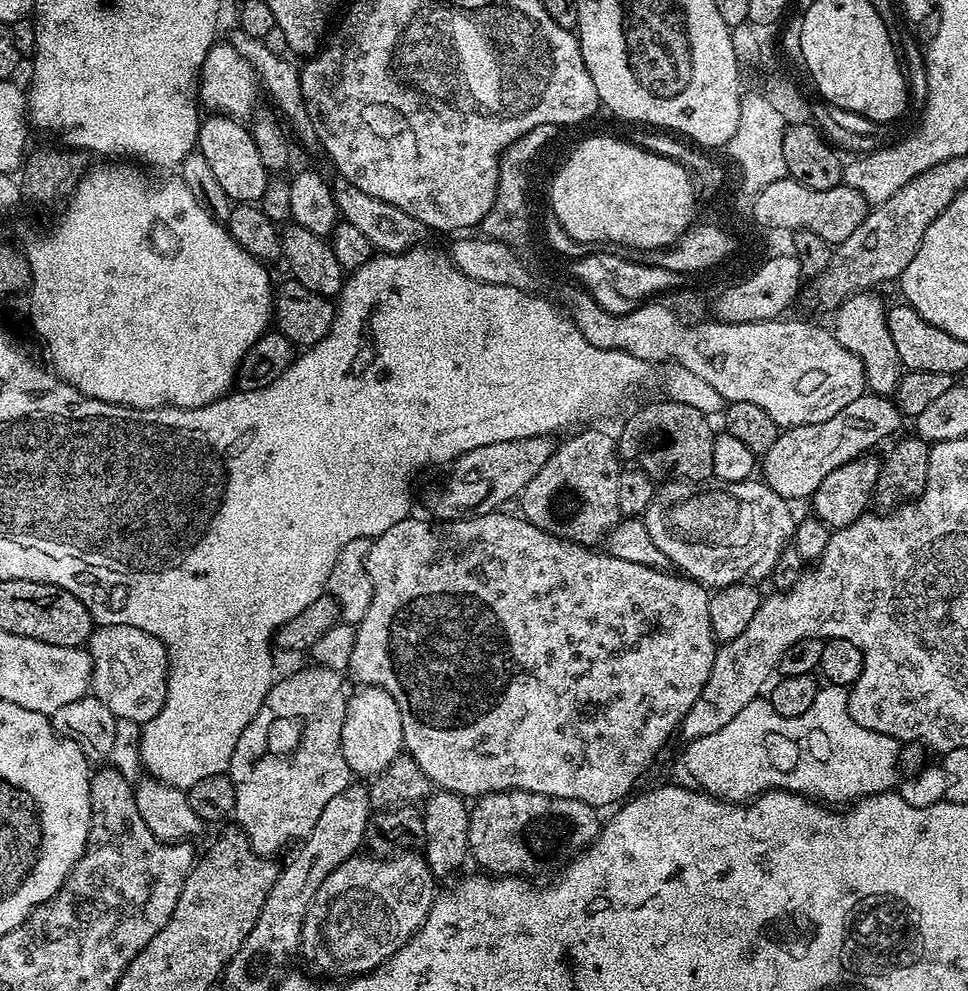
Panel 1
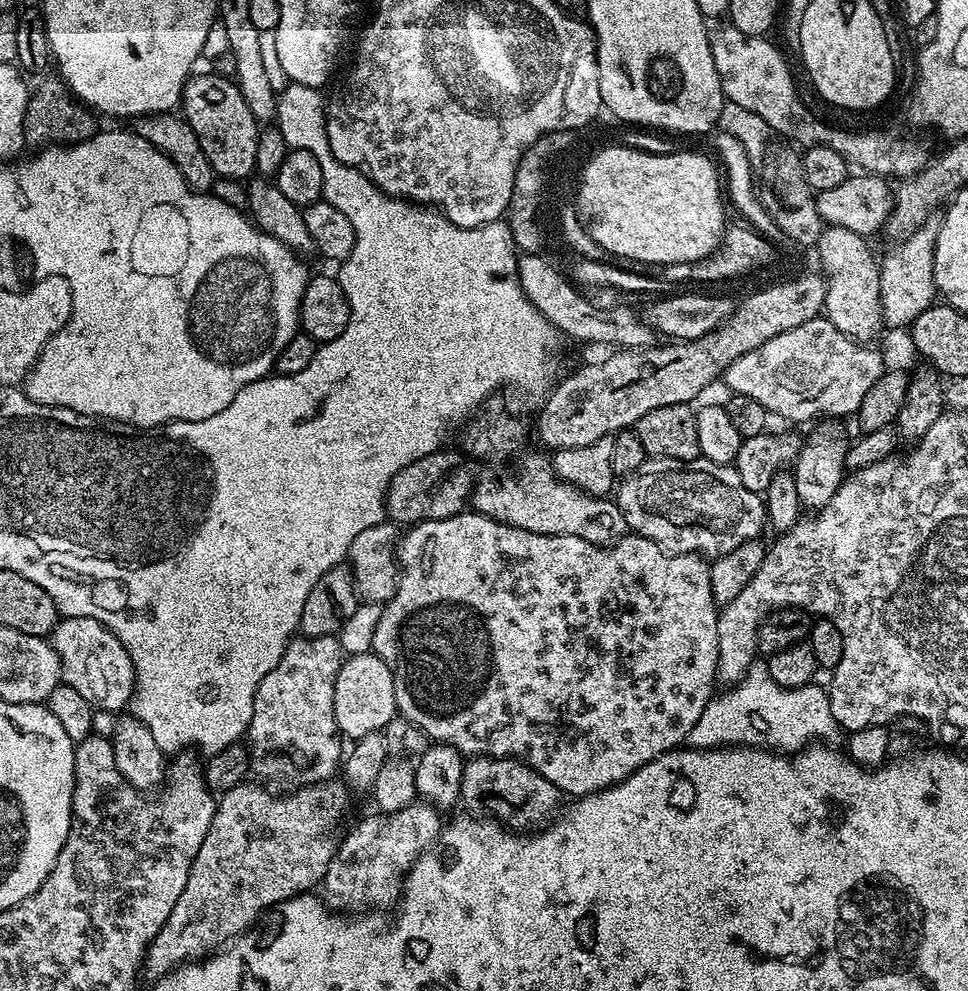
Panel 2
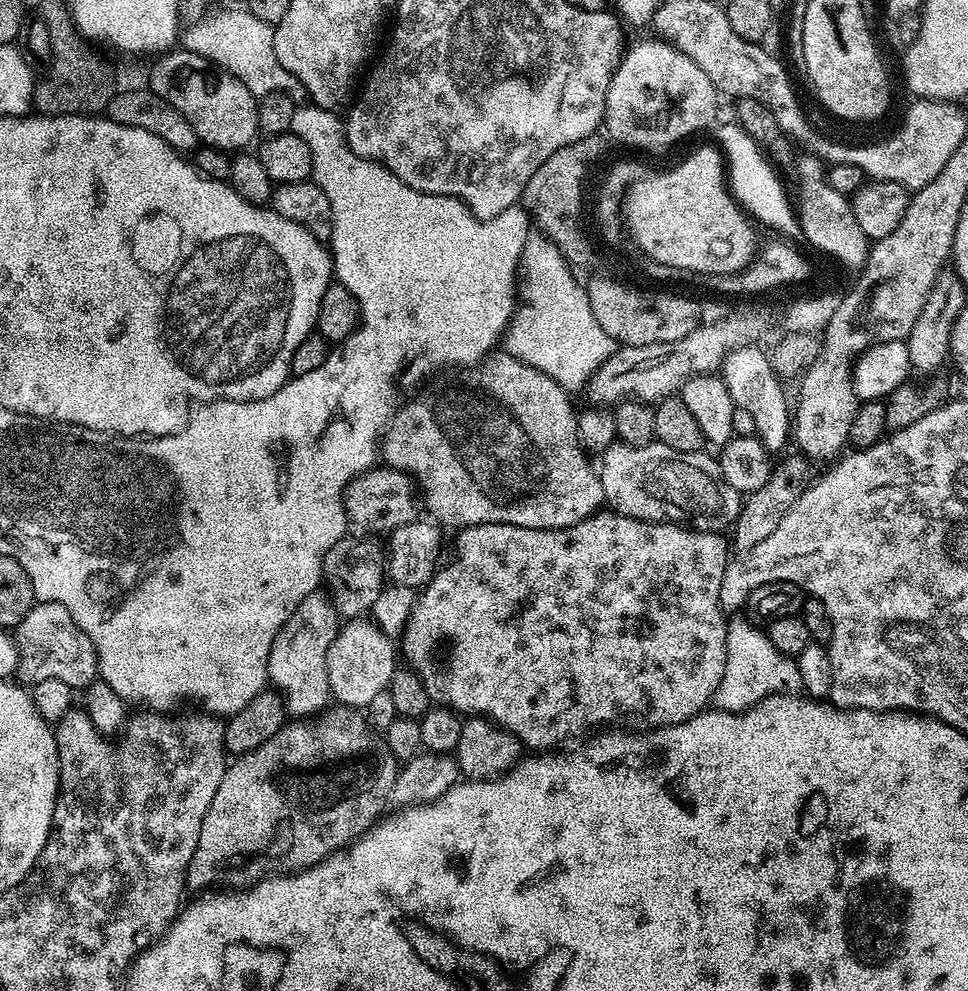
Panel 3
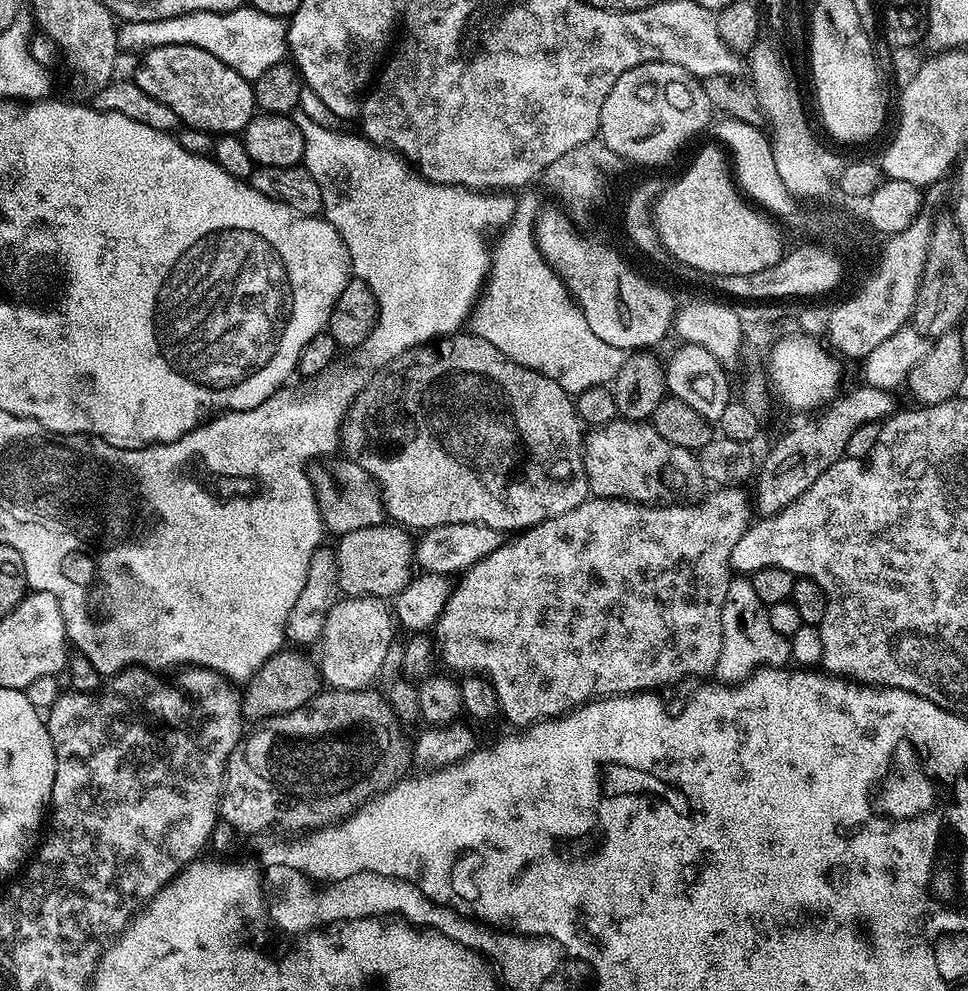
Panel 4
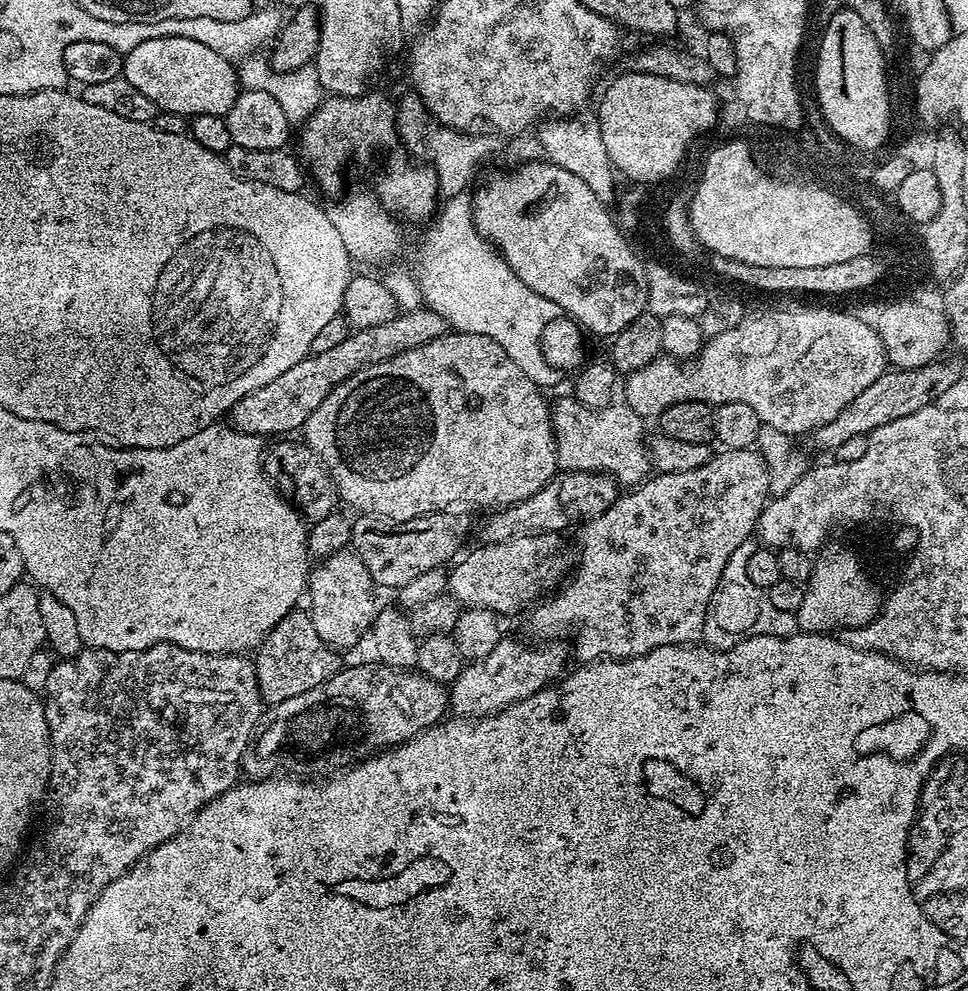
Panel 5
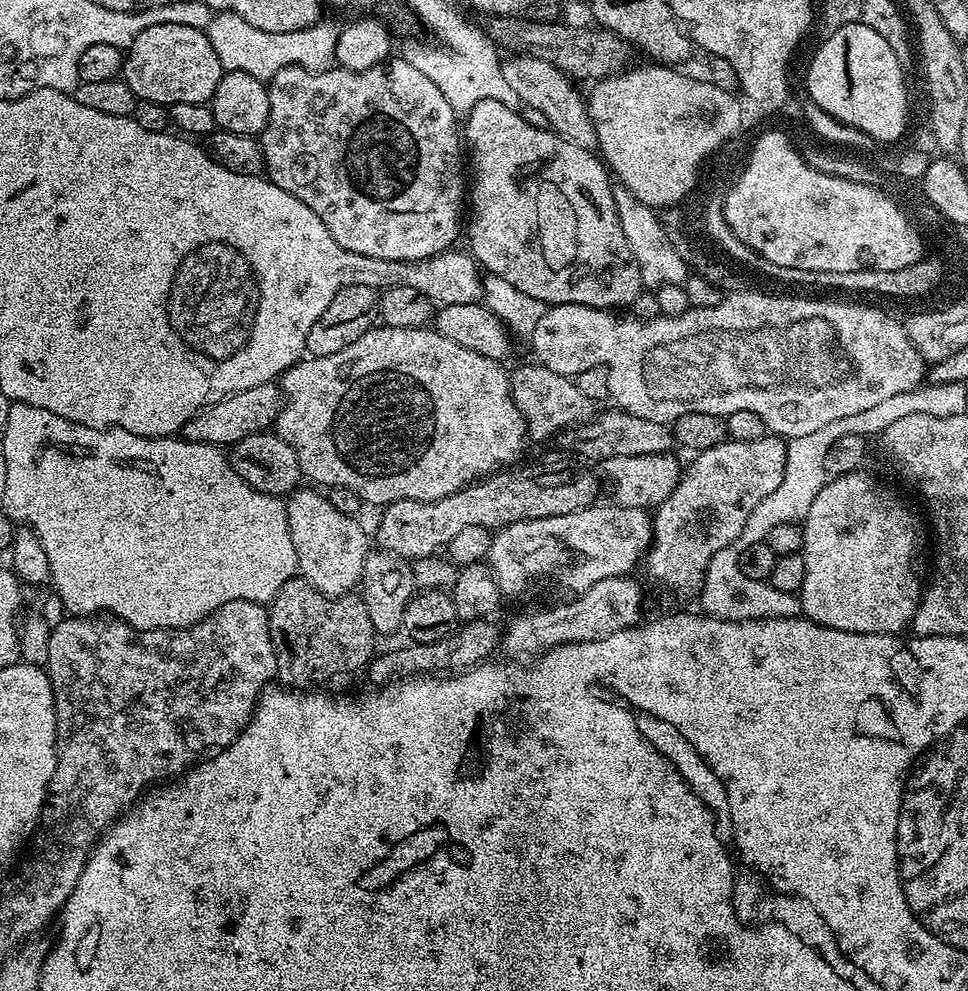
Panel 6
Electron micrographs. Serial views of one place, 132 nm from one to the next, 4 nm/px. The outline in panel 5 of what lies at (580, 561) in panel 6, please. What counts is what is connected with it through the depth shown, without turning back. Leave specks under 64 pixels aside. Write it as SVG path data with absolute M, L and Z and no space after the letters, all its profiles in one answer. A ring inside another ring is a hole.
M538 532L535 536L515 536L512 540L497 544L483 543L479 546L480 548L474 549L473 552L465 551L451 565L448 572L447 591L464 608L488 608L491 612L501 614L520 612L523 608L525 610L531 609L541 598L547 597L553 590L559 589L562 581L569 575L568 544L563 540L564 538L558 532Z

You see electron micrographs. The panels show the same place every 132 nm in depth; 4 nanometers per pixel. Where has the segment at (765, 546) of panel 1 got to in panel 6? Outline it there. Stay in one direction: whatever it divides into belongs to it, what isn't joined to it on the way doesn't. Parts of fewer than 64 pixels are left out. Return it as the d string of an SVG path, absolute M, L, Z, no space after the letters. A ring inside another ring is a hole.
M529 362L525 368L513 371L510 376L512 382L512 397L518 410L524 415L528 423L529 437L534 441L548 440L564 431L565 428L575 428L577 424L592 419L594 402L578 390L575 379L554 374L554 370L546 370Z

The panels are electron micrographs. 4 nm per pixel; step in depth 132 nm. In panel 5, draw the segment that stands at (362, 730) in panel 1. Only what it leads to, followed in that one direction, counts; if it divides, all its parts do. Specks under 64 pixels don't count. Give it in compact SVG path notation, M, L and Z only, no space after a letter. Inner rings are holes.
M351 550L323 557L319 564L320 568L311 569L306 585L307 599L312 599L310 615L314 630L318 630L318 638L322 638L322 642L331 648L352 648L363 636L365 639L369 635L372 625L376 623L378 585L370 570L366 570L362 558Z

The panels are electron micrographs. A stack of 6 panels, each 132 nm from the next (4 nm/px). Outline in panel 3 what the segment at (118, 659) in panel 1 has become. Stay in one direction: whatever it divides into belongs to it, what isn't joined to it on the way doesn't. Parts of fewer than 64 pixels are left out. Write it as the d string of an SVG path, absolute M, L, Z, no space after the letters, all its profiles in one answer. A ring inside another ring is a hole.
M36 602L25 620L15 627L14 639L20 651L18 676L25 685L46 682L46 678L62 678L66 686L84 690L97 679L98 659L90 638L70 618L70 610L58 606L58 602Z

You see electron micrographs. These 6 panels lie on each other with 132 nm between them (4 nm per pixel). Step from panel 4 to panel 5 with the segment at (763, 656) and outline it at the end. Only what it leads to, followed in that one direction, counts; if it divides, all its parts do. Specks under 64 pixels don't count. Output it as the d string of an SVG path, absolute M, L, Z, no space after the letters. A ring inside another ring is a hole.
M752 538L742 542L742 546L738 546L738 550L730 554L726 562L726 570L722 570L722 578L716 587L714 600L717 605L728 604L728 608L713 606L708 609L702 637L703 643L717 652L726 654L741 640L749 640L753 634L761 630L770 630L771 635L774 636L794 636L798 631L795 612L774 610L767 595L758 586L754 586L750 578L746 578L746 562L750 554L754 554L757 546L757 541Z

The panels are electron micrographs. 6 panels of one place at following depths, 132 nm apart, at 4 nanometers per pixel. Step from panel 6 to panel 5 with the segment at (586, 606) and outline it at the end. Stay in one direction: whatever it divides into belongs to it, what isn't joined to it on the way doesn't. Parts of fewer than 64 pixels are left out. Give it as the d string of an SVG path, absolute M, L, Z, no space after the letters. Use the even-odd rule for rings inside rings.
M501 638L486 658L469 663L451 684L451 711L460 718L492 716L519 700L530 698L535 692L543 692L565 675L564 659L570 656L570 648L560 643L564 642L540 642L537 648L531 648L520 640Z

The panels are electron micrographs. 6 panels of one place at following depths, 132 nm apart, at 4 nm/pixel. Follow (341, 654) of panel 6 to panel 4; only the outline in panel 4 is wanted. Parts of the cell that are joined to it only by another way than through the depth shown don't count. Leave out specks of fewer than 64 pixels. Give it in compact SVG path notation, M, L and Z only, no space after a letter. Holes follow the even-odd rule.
M281 650L275 652L258 671L247 681L242 692L244 715L249 721L263 722L269 716L281 716L290 710L298 710L306 706L322 688L322 677L315 659L307 656L307 651Z

